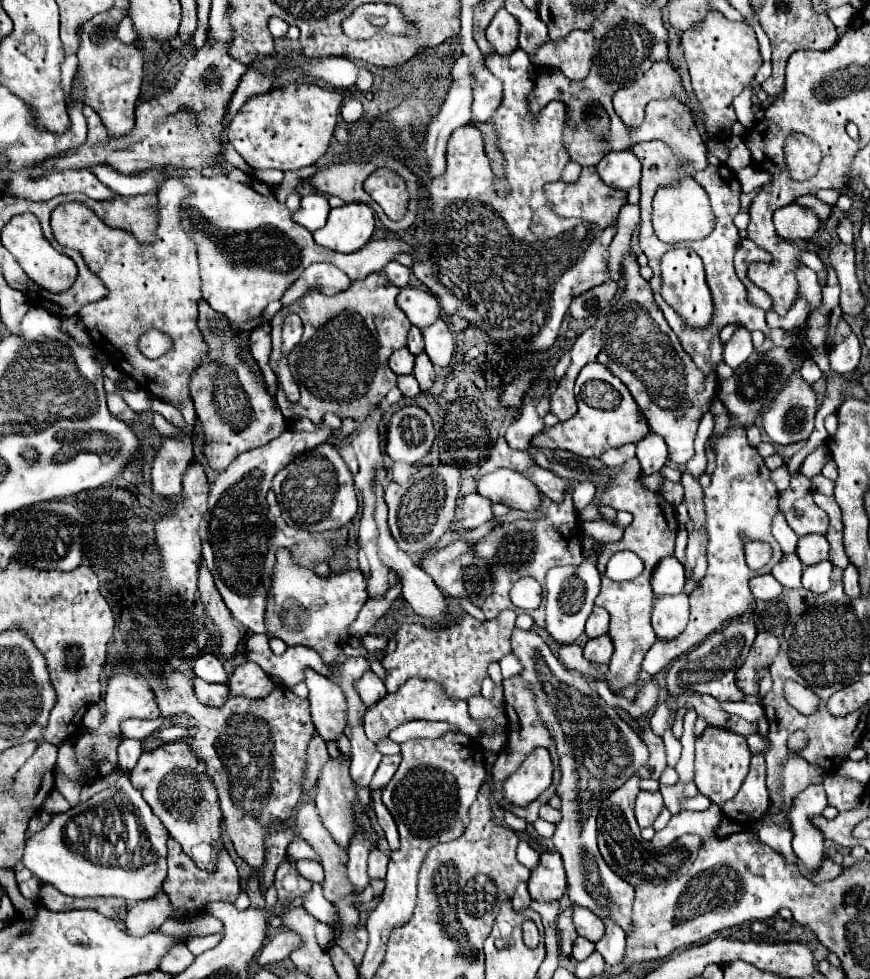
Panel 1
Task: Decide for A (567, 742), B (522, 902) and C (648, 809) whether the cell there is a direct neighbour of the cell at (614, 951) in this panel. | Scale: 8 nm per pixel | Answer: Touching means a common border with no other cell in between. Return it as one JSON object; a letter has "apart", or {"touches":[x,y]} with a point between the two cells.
{"A":{"touches":[616,924]},"B":"apart","C":"apart"}

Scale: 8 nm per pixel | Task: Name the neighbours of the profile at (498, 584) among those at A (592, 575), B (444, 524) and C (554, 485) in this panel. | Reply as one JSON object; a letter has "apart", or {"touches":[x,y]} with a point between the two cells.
{"A":{"touches":[563,565]},"B":"apart","C":{"touches":[556,500]}}

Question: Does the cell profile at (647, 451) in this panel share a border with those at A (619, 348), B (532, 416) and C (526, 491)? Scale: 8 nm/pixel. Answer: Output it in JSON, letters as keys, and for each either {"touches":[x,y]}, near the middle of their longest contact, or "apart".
{"A":{"touches":[664,441]},"B":"apart","C":"apart"}

